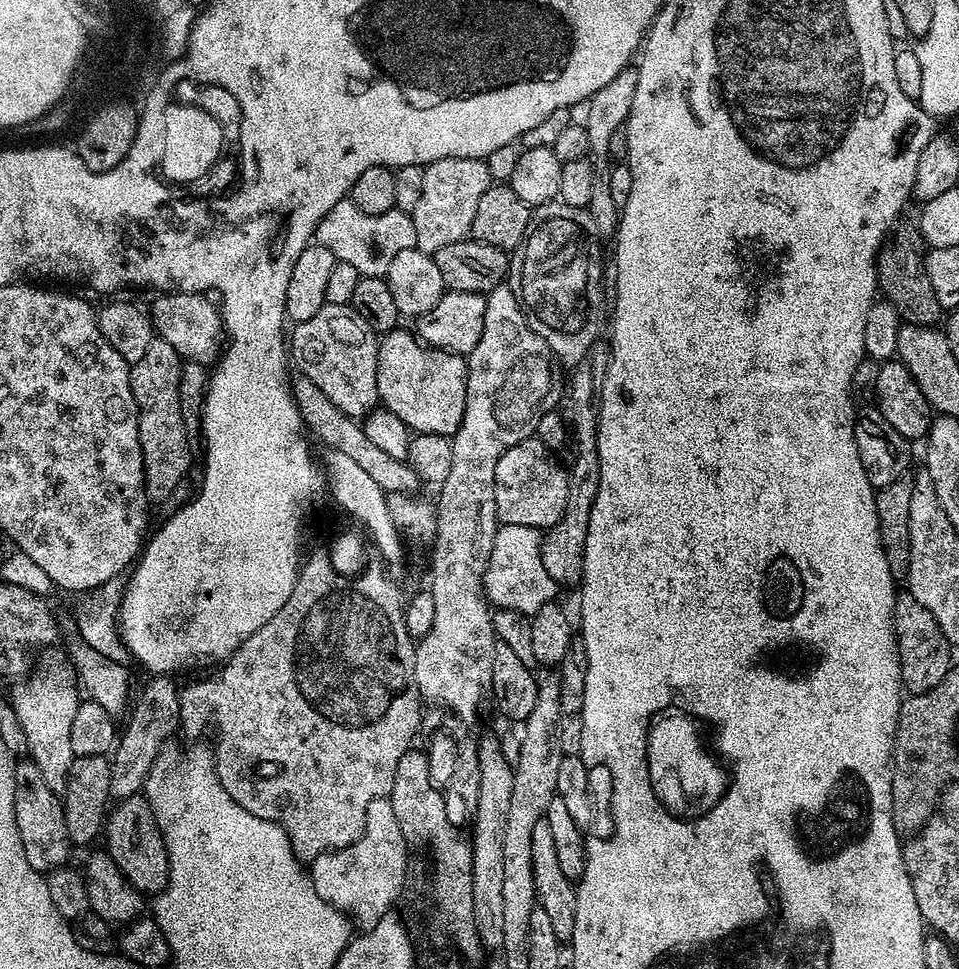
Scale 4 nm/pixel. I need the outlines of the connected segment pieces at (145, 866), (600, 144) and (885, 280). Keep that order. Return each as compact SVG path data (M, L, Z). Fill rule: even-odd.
M143 795L128 796L108 812L107 836L106 851L129 884L133 884L142 894L155 894L168 885L168 851L152 816L152 807Z
M625 70L622 74L618 74L618 78L614 78L614 82L610 82L606 86L602 86L602 90L598 90L589 98L591 115L587 120L586 134L590 138L590 146L588 147L590 159L592 162L592 186L591 186L591 202L589 211L596 218L597 225L603 231L611 231L615 229L618 218L616 215L617 206L612 202L610 196L610 172L615 164L612 153L610 152L610 137L614 135L614 130L625 127L628 123L628 115L632 109L634 102L634 90L638 86L638 74L635 70Z
M915 227L899 228L889 235L880 253L876 255L876 282L879 291L885 301L896 307L901 321L918 328L939 325L942 320L942 309L933 287L930 286L930 280L926 278L925 253L920 252L922 241L919 231Z

